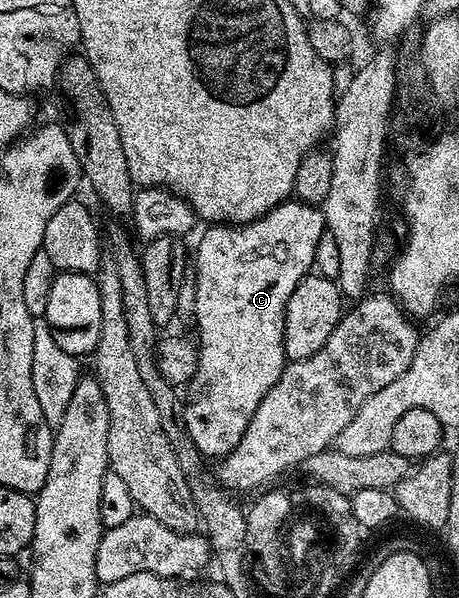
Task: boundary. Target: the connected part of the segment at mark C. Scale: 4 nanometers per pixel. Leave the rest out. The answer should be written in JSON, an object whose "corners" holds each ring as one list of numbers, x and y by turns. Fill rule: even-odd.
{"corners":[[288,200,274,206,265,216,261,216,252,222,244,222,242,224,211,224,206,227,207,231,199,238,199,247,194,247,193,263,197,274,197,300,196,300,196,327,200,327,199,338,197,337,197,345,199,347,199,359,197,360,197,372,191,378,189,389,191,391,185,394,183,402,183,411,185,412,185,428,189,428,189,436,193,436,193,444,197,444,197,448,203,453,204,459,222,460,229,452,233,452,233,448,237,448,237,444,241,444,241,436,245,436,245,428,249,428,249,420,253,420,253,412,257,412,257,408,261,404,261,400,265,400,265,396,269,392,269,388,273,388,273,384,277,384,277,380,281,376,283,367,287,365,287,353,285,352,285,308,289,296,293,296,293,288,297,288,297,284,302,278,306,278,312,273,315,265,315,253,317,252,317,240,321,240,324,230,327,228,327,221,323,215,322,209,317,206,311,206,308,202,300,202,298,200]]}

